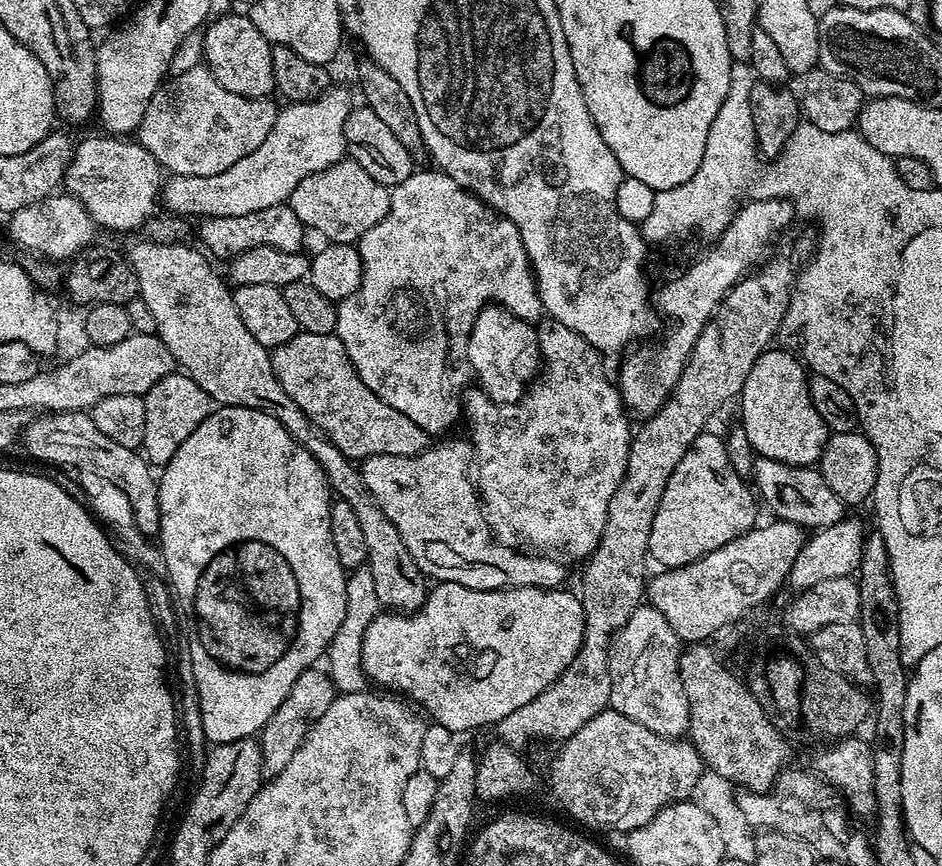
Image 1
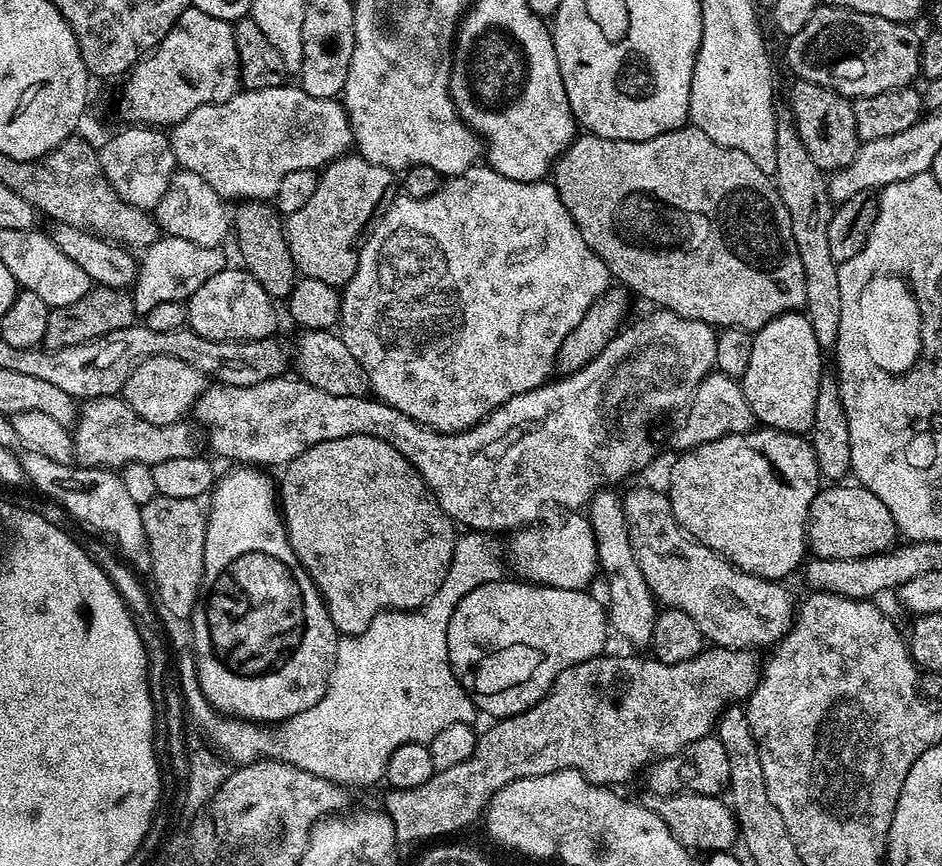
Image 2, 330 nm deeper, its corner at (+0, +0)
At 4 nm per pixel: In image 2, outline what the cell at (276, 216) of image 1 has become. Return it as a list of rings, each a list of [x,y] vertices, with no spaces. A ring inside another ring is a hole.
[[[161,235],[139,257],[136,282],[131,289],[134,310],[137,314],[146,314],[158,302],[187,302],[206,278],[214,278],[214,274],[225,268],[224,251],[223,247],[207,248],[186,238]]]

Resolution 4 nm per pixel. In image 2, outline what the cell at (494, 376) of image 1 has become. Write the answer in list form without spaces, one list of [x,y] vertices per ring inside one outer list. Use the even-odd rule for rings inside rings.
[[[632,488],[628,493],[624,492],[622,497],[634,562],[638,562],[638,570],[642,570],[646,586],[650,586],[652,595],[664,608],[677,608],[682,610],[682,614],[690,614],[705,641],[718,648],[767,649],[779,644],[780,639],[788,635],[798,604],[797,601],[792,601],[792,596],[783,588],[783,583],[743,572],[724,556],[710,550],[710,546],[699,544],[676,521],[672,503],[661,489],[659,492],[656,488]]]

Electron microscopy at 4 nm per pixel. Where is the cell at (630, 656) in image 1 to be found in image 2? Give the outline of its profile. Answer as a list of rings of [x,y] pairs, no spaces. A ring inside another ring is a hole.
[[[612,488],[597,489],[595,495],[589,500],[586,510],[595,534],[597,563],[609,578],[606,615],[615,633],[617,631],[622,634],[632,644],[648,646],[652,643],[658,601],[652,595],[650,586],[646,586],[646,578],[642,578],[642,570],[638,570],[638,562],[634,562],[623,510],[623,497],[615,492],[616,490]]]

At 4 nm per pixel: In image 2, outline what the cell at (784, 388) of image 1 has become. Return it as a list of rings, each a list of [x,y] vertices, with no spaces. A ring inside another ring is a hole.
[[[803,311],[787,312],[762,326],[752,337],[754,350],[750,350],[750,366],[746,366],[746,374],[742,377],[744,397],[763,427],[777,428],[783,432],[808,434],[814,422],[814,406],[818,402],[820,389],[820,356],[822,349],[818,346],[818,338],[814,338],[814,330],[810,330],[810,322]]]

